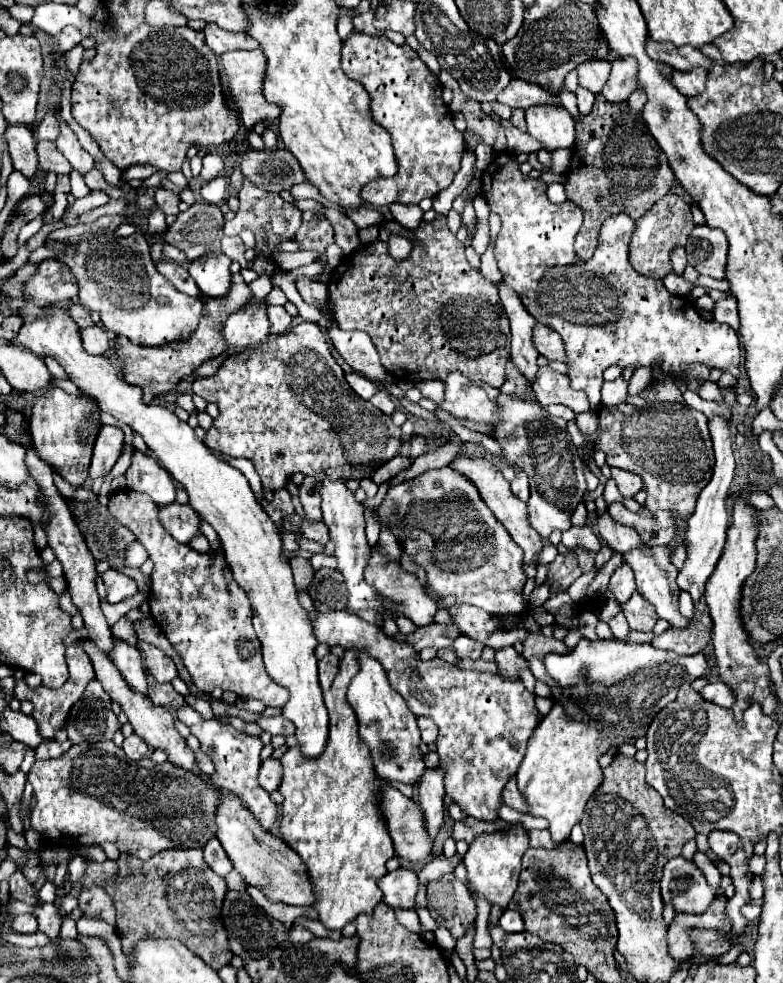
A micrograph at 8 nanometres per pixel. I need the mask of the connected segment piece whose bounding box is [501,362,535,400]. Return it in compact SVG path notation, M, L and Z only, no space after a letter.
M509 362L507 364L507 382L501 386L503 394L515 394L519 398L531 398L535 400L533 390L529 390L527 380L523 378L523 374L519 374L519 370L515 370L515 366Z

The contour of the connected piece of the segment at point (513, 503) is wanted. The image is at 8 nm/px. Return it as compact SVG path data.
M461 456L461 458L455 458L451 462L451 466L455 470L459 470L461 474L465 474L479 490L483 502L489 506L489 510L495 514L495 518L507 528L507 532L511 534L511 538L521 546L523 550L523 564L531 564L531 566L539 566L539 558L541 558L541 548L543 548L543 542L539 538L539 534L529 526L527 522L527 506L525 502L519 502L519 498L515 498L509 490L509 482L501 476L499 468L495 468L489 460L485 458L469 458L469 456Z

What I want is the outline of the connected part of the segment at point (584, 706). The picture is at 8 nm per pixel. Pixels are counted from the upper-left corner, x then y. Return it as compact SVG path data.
M581 638L571 654L547 654L543 658L545 670L561 688L561 704L571 720L587 722L587 726L595 726L601 734L613 736L613 746L635 744L637 738L647 734L647 726L655 718L655 714L675 700L677 690L683 682L693 682L707 672L705 654L679 656L669 650L655 650L651 644L627 644L621 640L587 640Z

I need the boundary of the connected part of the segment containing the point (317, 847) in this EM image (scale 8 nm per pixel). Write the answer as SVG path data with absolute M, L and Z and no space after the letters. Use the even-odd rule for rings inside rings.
M347 650L345 656L341 658L339 674L335 676L329 692L325 692L325 706L329 710L329 740L323 756L319 758L305 758L299 752L299 746L289 748L283 758L283 780L279 784L279 792L283 794L283 804L281 804L281 838L299 854L301 860L305 860L307 874L311 880L311 886L315 890L315 902L311 908L319 914L319 922L325 928L343 928L345 924L353 922L359 914L371 916L375 906L381 902L381 890L377 886L377 880L387 874L387 860L395 856L393 844L387 832L387 826L383 818L379 816L377 808L377 788L379 788L379 778L375 776L373 762L369 748L359 740L357 734L357 716L347 704L345 692L349 686L349 680L357 674L359 666L355 660L355 652Z

